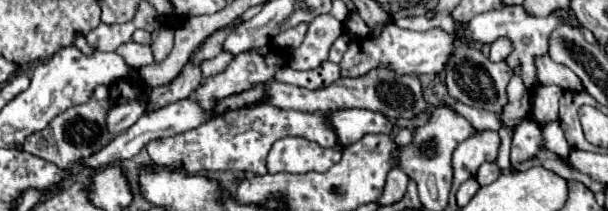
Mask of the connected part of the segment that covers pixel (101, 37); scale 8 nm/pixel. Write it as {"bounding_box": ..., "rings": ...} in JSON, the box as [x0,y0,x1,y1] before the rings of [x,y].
{"bounding_box":[86,23,134,51],"rings":[[[100,23],[94,31],[88,33],[86,41],[88,45],[92,45],[96,51],[116,51],[118,45],[128,43],[132,39],[134,33],[134,23],[120,23],[120,25],[106,25]]]}

